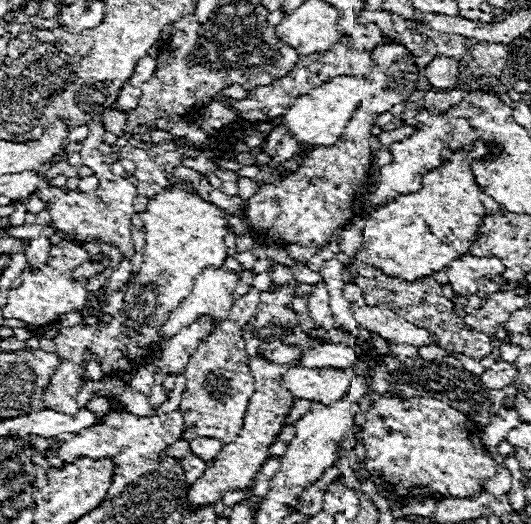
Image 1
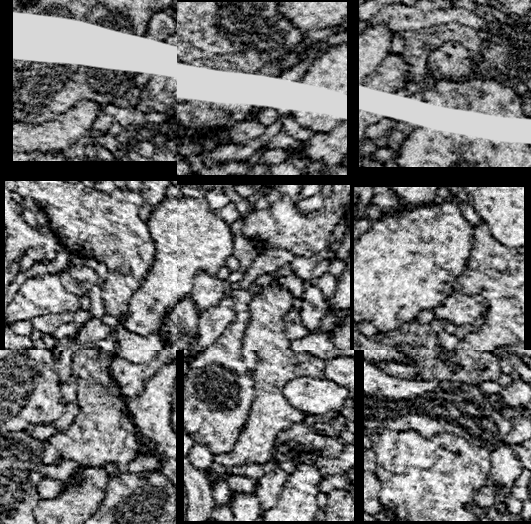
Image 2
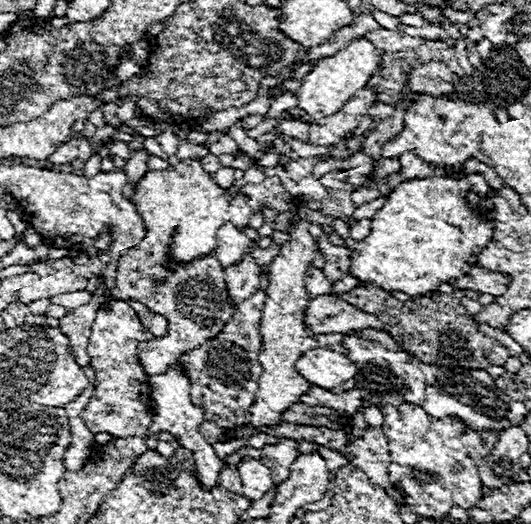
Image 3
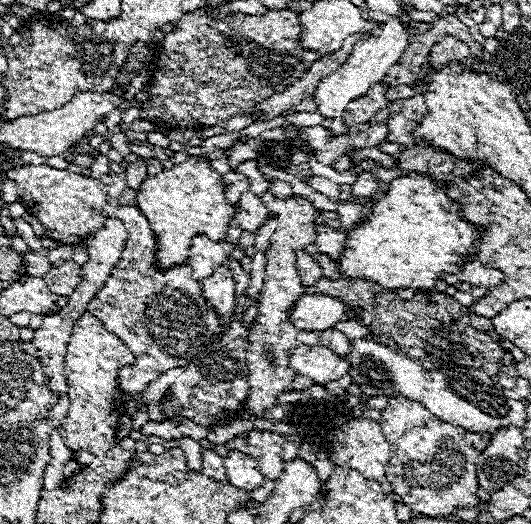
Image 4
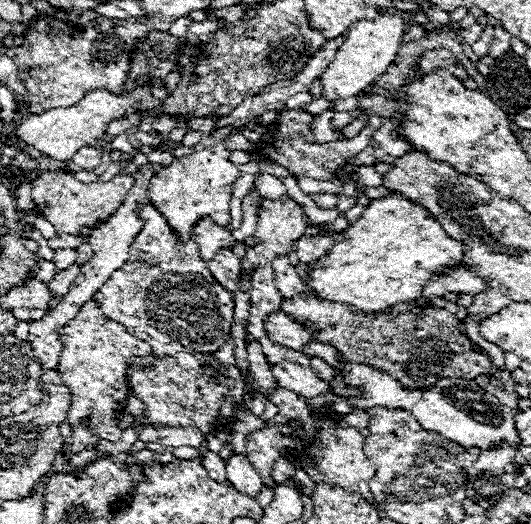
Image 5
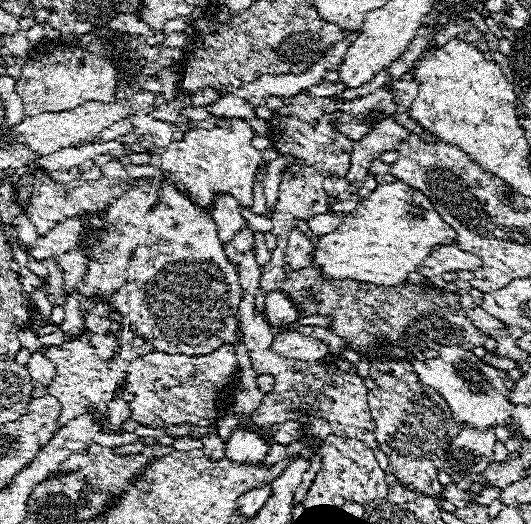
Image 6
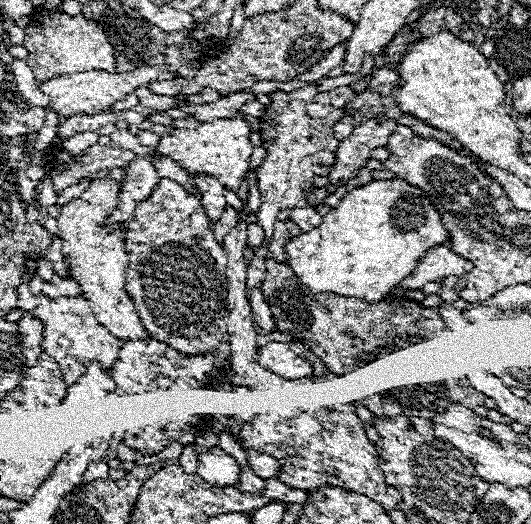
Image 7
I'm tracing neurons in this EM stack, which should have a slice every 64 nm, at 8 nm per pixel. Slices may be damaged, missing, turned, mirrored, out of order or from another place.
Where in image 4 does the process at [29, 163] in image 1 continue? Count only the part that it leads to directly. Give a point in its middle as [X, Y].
[51, 133]

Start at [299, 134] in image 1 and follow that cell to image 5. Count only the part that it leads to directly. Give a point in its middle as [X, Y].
[370, 46]

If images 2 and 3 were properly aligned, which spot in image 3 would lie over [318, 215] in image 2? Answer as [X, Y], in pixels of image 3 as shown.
[340, 183]

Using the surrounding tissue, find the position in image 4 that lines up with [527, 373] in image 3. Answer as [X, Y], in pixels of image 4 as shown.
[521, 370]

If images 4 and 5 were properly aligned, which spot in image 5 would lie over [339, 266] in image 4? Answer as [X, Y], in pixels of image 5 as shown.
[319, 285]

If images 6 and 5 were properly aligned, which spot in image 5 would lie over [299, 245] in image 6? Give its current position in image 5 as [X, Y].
[285, 264]

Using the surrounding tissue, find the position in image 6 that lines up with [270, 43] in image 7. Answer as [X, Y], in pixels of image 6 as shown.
[268, 37]

